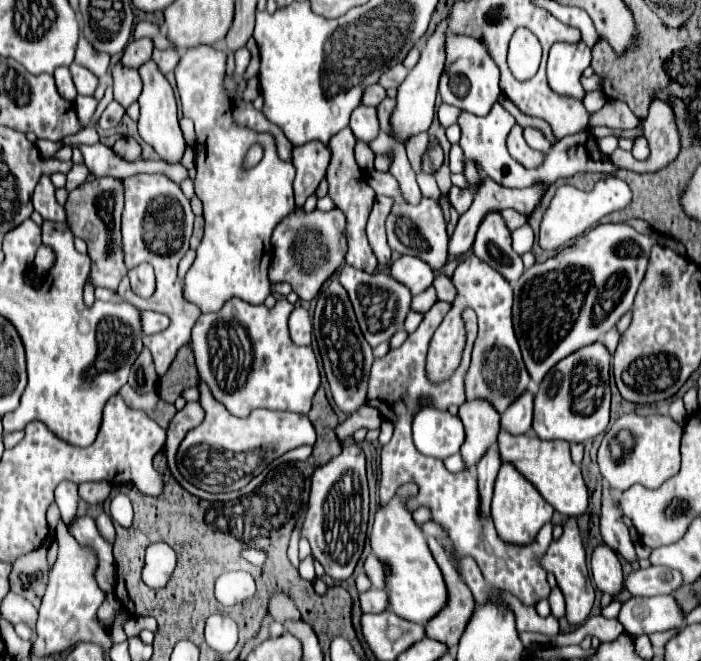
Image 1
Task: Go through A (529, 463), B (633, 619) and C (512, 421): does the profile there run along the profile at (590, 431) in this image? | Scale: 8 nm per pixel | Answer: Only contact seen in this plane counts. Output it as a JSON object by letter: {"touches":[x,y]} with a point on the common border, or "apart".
{"A":{"touches":[549,440]},"B":"apart","C":{"touches":[533,410]}}

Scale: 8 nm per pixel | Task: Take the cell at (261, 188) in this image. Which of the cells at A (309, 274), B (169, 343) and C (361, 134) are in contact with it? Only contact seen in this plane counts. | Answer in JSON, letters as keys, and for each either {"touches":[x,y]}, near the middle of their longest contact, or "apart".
{"A":{"touches":[268,273]},"B":{"touches":[187,300]},"C":"apart"}

